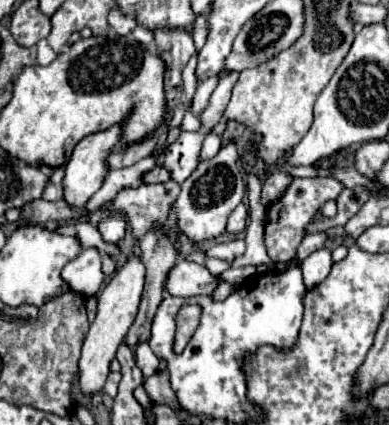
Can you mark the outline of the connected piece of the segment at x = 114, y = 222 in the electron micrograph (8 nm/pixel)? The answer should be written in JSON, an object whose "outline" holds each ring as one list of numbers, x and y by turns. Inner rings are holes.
{"outline":[[114,214,99,222,97,228,99,228,99,232,101,232,105,242,117,244,125,236,127,222,122,215]]}

